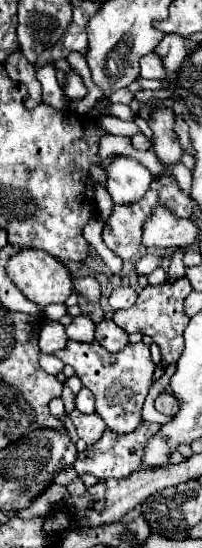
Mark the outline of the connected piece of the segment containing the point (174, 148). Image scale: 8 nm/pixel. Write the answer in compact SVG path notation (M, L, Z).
M155 106L155 108L151 108L149 114L151 114L151 118L147 120L147 124L153 130L153 150L155 150L155 154L167 166L179 162L183 148L181 148L179 138L173 130L173 124L175 124L173 110Z

